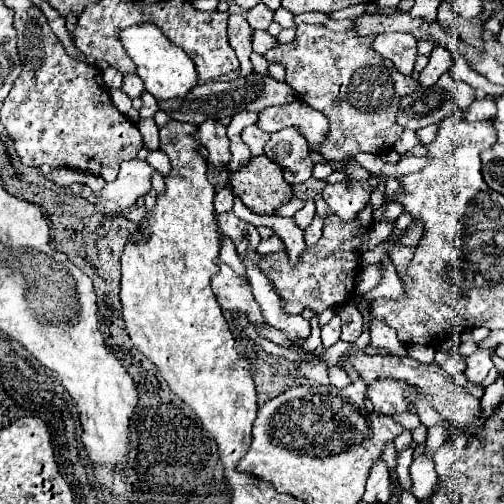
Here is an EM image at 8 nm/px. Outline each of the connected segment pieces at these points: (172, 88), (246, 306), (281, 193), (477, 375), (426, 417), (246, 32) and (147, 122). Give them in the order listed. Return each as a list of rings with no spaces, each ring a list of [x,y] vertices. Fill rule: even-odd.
[[[151,24],[131,26],[121,32],[121,40],[123,40],[123,46],[127,48],[127,54],[137,66],[137,76],[145,82],[145,90],[151,92],[159,102],[171,100],[171,98],[185,98],[199,84],[197,68],[191,56],[183,48],[167,40],[163,32],[159,32],[155,26]]]
[[[219,262],[219,272],[211,280],[211,288],[223,310],[245,312],[249,316],[251,324],[265,322],[261,316],[259,304],[255,302],[255,298],[251,294],[251,286],[245,284],[245,280],[239,278],[225,262]]]
[[[257,156],[257,158],[251,158],[239,172],[231,174],[231,184],[233,184],[233,194],[237,194],[245,206],[249,206],[253,212],[257,214],[267,214],[267,216],[273,216],[283,204],[291,202],[293,200],[293,188],[291,184],[283,178],[285,170],[269,160],[267,156]]]
[[[479,348],[475,354],[467,356],[467,378],[473,382],[483,382],[487,372],[493,368],[495,348]]]
[[[355,352],[345,356],[347,364],[351,364],[351,368],[367,382],[375,382],[375,380],[383,380],[383,378],[397,378],[397,380],[405,380],[409,382],[413,388],[419,390],[419,396],[413,400],[415,402],[416,413],[421,418],[421,422],[427,428],[437,424],[444,423],[443,420],[455,420],[459,422],[459,426],[469,426],[473,428],[473,432],[469,434],[469,440],[475,440],[475,434],[483,428],[485,418],[483,418],[483,408],[481,408],[481,400],[475,398],[473,394],[469,394],[465,388],[457,386],[455,380],[439,366],[439,364],[421,364],[409,356],[369,356],[365,352]],[[435,400],[435,406],[431,406]],[[440,414],[441,418],[440,419]]]
[[[233,14],[229,18],[229,26],[227,26],[227,34],[229,34],[229,44],[235,48],[237,58],[241,62],[241,74],[247,76],[253,72],[249,54],[251,54],[251,26],[245,20],[243,14]]]
[[[141,118],[137,122],[141,134],[143,134],[143,140],[145,140],[145,146],[149,150],[157,150],[159,148],[159,126],[155,124],[153,118]]]

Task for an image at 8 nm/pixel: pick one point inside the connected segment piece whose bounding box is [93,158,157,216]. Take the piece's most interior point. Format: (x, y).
(134, 180)

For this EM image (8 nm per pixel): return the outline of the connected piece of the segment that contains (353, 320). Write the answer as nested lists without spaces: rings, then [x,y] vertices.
[[[343,304],[339,306],[339,312],[337,312],[343,320],[343,334],[341,334],[341,340],[345,342],[355,342],[361,334],[361,328],[363,328],[363,318],[357,310],[355,304]]]

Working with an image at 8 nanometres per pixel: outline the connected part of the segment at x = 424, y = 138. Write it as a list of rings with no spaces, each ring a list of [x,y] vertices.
[[[431,124],[431,126],[425,126],[425,128],[417,130],[417,134],[419,134],[419,142],[421,142],[421,144],[429,144],[429,142],[433,142],[435,136],[437,136],[437,130],[439,130],[439,124]]]

